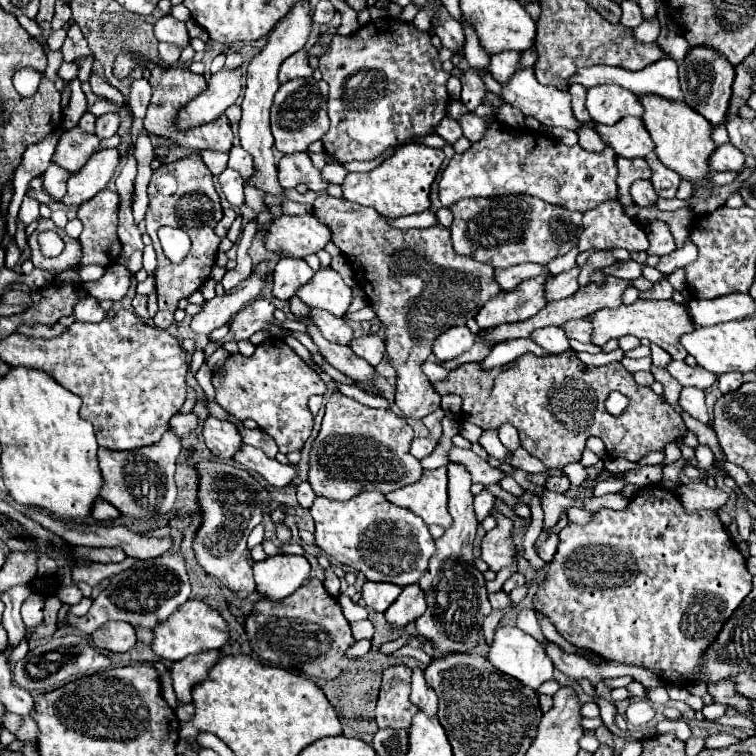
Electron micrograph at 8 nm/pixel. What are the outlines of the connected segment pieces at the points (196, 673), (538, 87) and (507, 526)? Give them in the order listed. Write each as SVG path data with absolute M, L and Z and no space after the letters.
M202 652L194 656L186 656L172 664L170 676L172 676L172 688L182 704L190 704L190 690L194 682L202 682L206 678L206 670L214 666L214 662L220 658L220 652Z
M526 68L526 70L520 70L516 72L508 86L502 88L502 94L506 98L508 104L512 104L514 108L522 110L524 116L534 116L536 120L540 120L542 124L550 126L550 128L564 128L564 130L572 130L576 132L578 128L582 128L584 124L578 122L572 114L572 108L570 108L570 94L568 92L562 92L554 86L542 86L536 78L534 78L534 70L532 68Z
M492 510L492 516L496 516L498 526L484 536L480 558L488 564L492 572L500 572L504 566L516 564L518 554L512 546L512 530L514 530L512 520L498 514L496 510Z

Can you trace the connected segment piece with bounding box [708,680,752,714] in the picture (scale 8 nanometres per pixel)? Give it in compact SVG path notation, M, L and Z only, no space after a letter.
M728 680L718 682L718 684L708 684L708 692L714 696L714 702L730 704L732 708L736 708L736 710L740 710L740 712L744 712L744 714L746 714L746 712L752 712L750 700L738 696L738 692L734 690L732 682L728 682Z

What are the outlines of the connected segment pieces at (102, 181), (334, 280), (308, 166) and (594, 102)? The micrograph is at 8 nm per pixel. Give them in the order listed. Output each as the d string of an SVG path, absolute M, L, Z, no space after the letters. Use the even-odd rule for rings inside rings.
M116 148L96 152L82 170L70 174L68 178L68 192L62 198L62 204L66 206L80 206L82 202L96 196L100 190L106 188L110 178L114 176L114 170L120 162L120 154Z
M320 268L316 276L306 286L302 286L302 290L298 290L296 296L300 296L310 308L326 310L338 318L348 312L352 302L352 290L332 268Z
M306 152L302 154L286 154L278 162L278 182L282 188L294 188L298 184L306 184L312 192L326 192L328 184L320 170L312 164Z
M594 86L586 94L586 108L594 122L612 126L624 116L640 116L642 104L636 94L622 90L620 86Z

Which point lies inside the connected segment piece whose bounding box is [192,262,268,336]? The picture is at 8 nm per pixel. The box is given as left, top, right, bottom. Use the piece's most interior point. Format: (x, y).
(220, 310)

